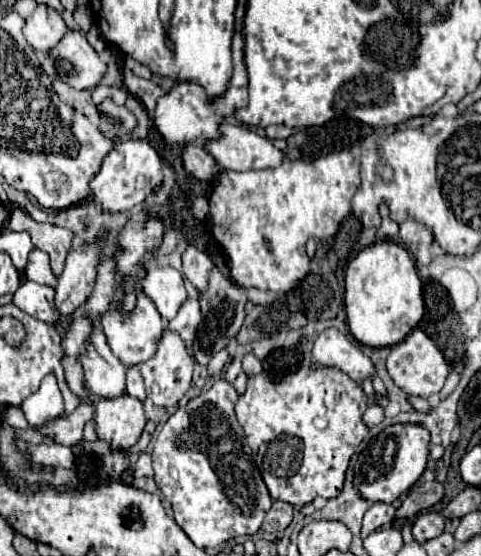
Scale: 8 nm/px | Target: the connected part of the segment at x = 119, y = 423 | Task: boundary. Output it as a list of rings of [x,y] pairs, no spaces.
[[[127,393],[117,399],[101,399],[93,421],[97,437],[121,451],[127,451],[139,441],[147,423],[143,403]]]

